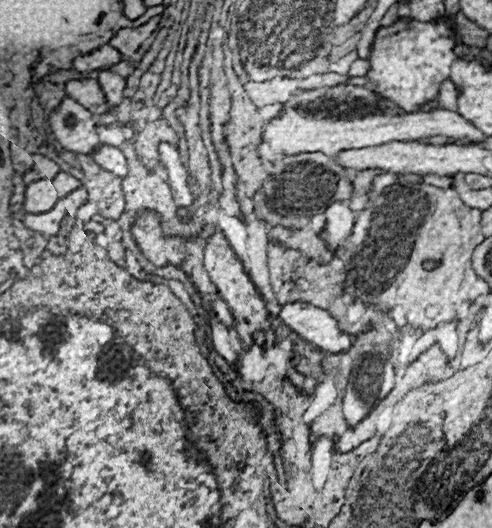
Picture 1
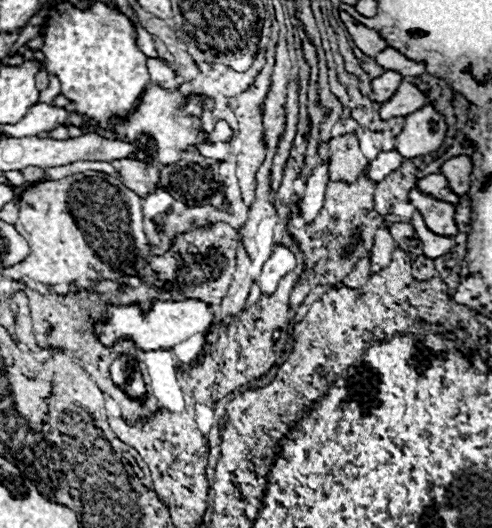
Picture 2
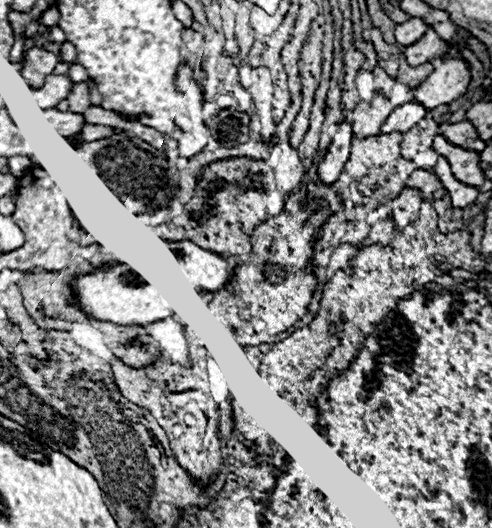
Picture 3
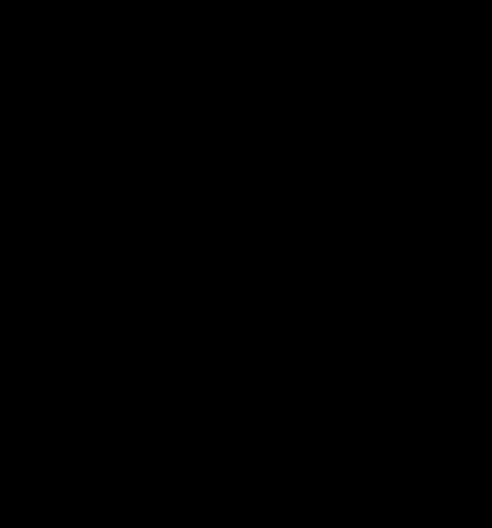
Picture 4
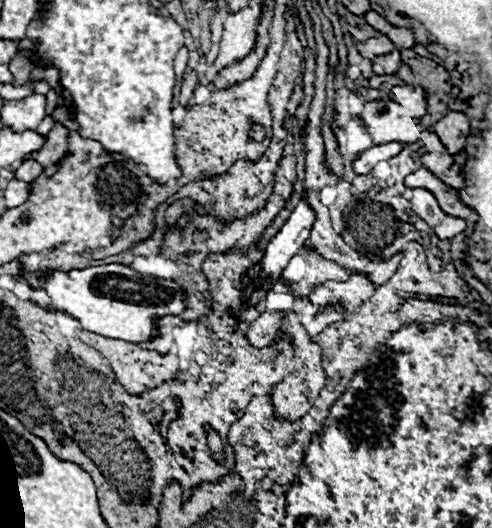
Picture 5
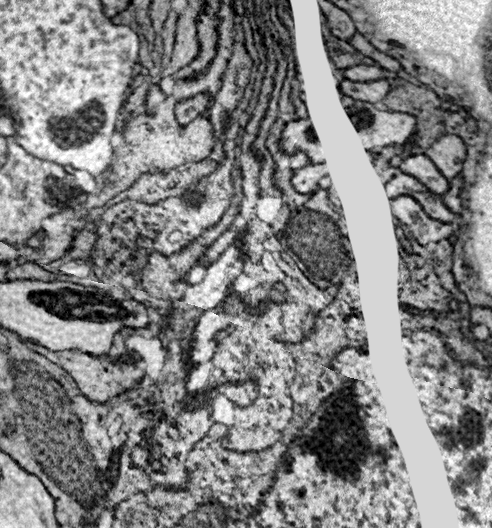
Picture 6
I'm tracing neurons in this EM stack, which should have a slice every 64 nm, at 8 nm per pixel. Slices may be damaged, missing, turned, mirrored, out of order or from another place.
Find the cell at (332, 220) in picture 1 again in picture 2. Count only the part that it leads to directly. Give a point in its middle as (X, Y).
(159, 201)

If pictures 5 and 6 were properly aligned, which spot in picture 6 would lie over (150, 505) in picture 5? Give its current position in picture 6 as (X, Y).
(112, 526)

